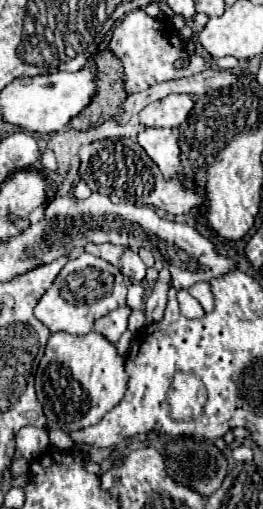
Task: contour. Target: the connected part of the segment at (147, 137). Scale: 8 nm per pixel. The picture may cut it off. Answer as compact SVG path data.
M144 128L136 136L138 144L146 150L150 160L160 168L166 180L174 180L180 168L178 140L168 128Z

